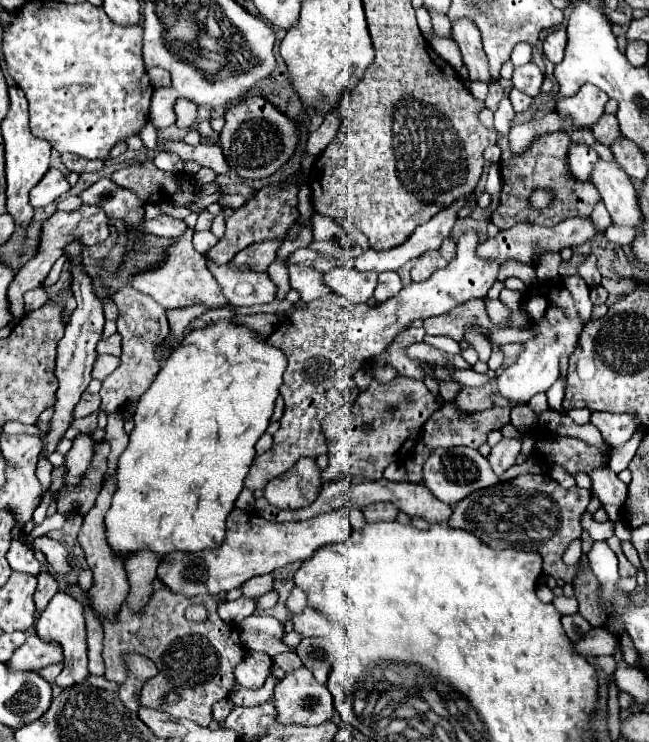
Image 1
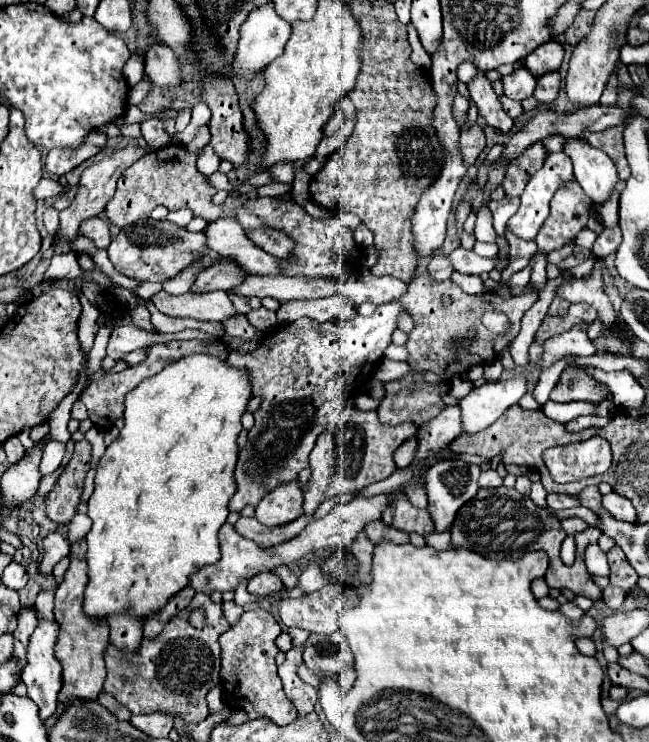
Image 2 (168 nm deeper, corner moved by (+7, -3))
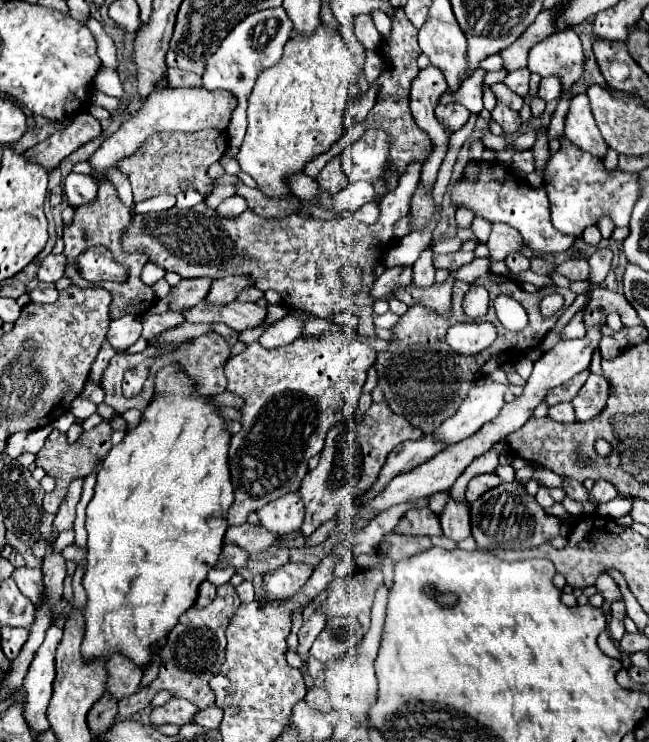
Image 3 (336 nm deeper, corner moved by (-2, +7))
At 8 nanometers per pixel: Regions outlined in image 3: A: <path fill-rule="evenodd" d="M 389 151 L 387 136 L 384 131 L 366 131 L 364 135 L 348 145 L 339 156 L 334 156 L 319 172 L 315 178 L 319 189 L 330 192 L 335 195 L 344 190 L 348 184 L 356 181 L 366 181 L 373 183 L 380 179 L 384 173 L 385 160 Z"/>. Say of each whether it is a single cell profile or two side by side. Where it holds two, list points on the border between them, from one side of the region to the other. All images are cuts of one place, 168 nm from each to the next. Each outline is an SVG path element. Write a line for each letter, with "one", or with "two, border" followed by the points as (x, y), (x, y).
A: two, border (341, 155), (341, 167), (351, 182)

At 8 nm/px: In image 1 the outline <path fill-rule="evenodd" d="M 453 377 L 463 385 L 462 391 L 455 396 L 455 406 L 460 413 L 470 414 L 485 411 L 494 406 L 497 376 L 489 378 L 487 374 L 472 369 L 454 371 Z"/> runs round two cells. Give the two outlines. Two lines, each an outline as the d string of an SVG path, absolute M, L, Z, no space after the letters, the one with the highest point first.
M457 369L454 371L453 377L459 381L461 385L470 386L470 387L482 387L489 381L489 377L487 374L477 373L472 369L461 370Z
M497 376L489 379L482 387L463 386L455 396L455 406L460 413L470 414L485 411L494 406L494 395L498 394L496 389Z

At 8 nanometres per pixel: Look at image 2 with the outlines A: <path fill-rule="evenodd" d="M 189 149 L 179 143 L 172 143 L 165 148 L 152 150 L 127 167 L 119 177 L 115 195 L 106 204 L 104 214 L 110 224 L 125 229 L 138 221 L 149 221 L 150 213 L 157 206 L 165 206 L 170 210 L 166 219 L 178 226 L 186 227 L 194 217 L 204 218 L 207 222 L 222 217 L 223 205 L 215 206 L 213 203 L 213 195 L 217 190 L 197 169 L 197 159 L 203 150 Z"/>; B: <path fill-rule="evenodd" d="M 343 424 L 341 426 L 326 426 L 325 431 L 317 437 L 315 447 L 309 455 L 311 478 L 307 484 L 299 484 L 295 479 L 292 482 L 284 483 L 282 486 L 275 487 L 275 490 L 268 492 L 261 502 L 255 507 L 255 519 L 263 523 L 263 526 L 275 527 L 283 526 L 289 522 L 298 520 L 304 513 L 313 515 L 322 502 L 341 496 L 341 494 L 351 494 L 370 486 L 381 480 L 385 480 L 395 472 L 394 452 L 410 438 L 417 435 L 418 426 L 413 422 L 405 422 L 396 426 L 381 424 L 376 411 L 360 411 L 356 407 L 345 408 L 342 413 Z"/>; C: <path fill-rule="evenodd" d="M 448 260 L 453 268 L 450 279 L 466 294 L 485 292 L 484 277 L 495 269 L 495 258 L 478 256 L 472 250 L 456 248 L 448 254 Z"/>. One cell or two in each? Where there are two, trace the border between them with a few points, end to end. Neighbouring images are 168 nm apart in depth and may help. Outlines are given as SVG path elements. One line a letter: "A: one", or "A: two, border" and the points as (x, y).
A: two, border (170, 211), (187, 206), (194, 216)
B: two, border (302, 485), (302, 509), (304, 512)
C: two, border (454, 271), (465, 274), (473, 273), (483, 277)

